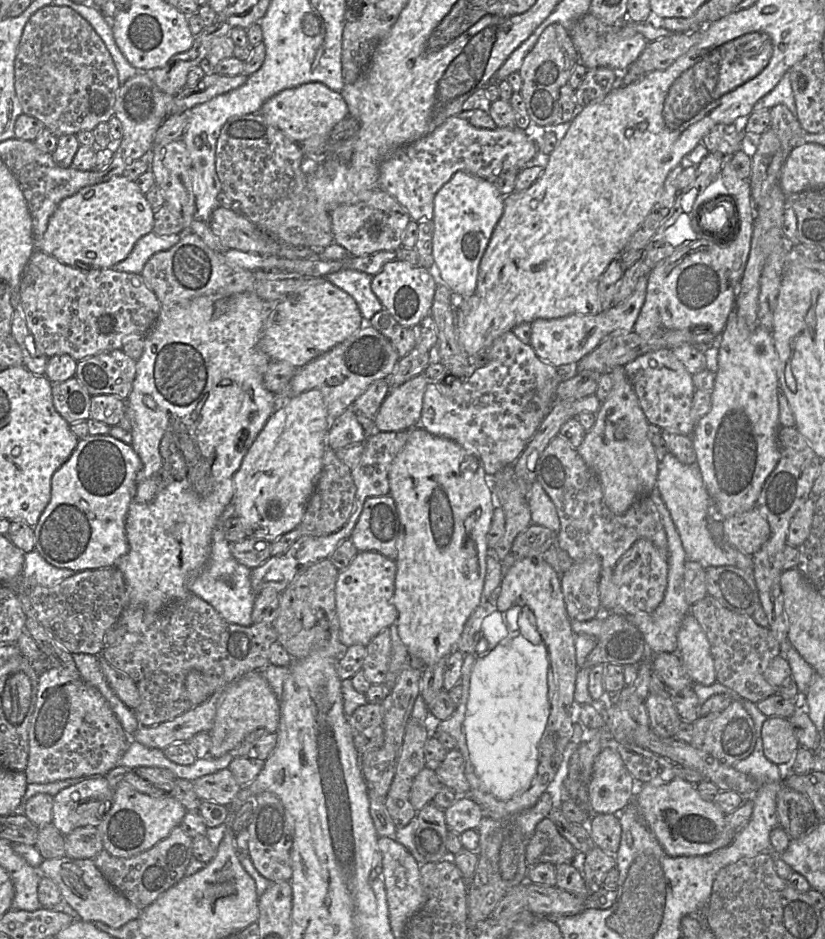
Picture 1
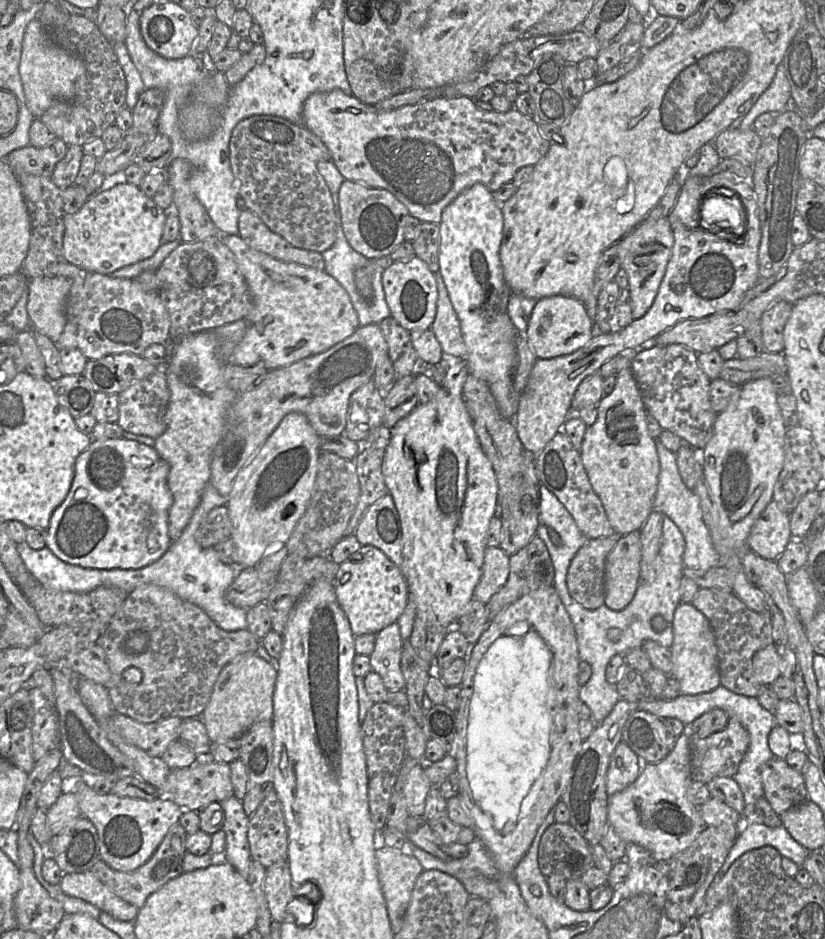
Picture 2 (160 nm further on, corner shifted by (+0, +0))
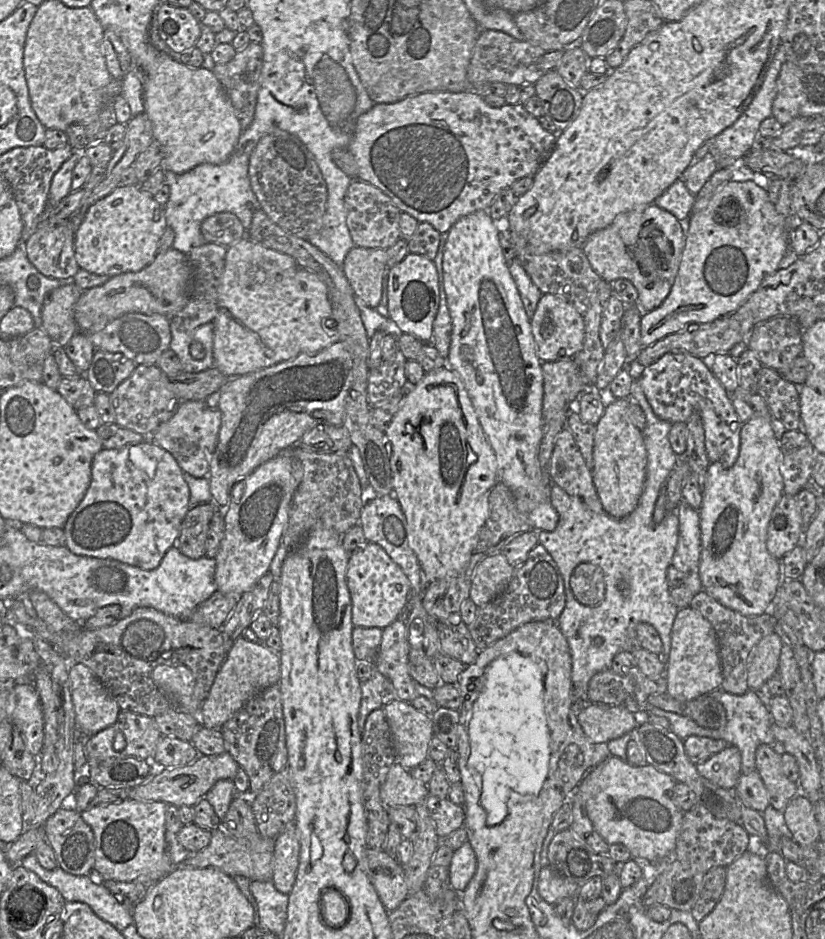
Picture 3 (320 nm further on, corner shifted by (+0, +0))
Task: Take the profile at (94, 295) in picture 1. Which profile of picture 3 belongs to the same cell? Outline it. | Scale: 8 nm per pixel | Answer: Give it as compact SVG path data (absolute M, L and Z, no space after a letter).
M127 313L108 323L103 330L87 336L97 350L121 353L137 365L156 365L161 354L170 349L170 319L161 314Z

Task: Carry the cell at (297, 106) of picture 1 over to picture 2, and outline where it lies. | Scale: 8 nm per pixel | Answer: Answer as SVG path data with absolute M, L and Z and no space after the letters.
M335 89L329 92L312 93L304 102L302 118L303 126L317 136L327 147L331 155L331 161L345 180L362 183L371 188L387 190L406 207L412 217L417 218L421 222L429 222L438 225L441 222L441 215L444 208L464 190L476 183L481 183L491 192L495 192L504 183L511 182L520 168L524 166L535 166L540 162L550 146L550 142L539 130L538 122L525 117L514 107L505 113L496 112L494 110L483 111L475 105L473 99L465 96L455 98L438 97L414 105L400 107L392 111L382 111L377 109L374 105L367 105L360 102L353 95L347 95L339 89Z

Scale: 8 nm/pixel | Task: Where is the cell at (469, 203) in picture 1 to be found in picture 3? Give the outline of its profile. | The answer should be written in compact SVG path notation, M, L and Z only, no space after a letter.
M487 210L461 217L448 231L443 252L443 284L452 320L451 341L446 365L461 379L478 422L497 461L497 481L513 494L518 511L524 514L532 530L552 532L558 514L550 503L550 484L544 483L538 461L542 438L543 374L535 341L516 285L510 275L499 242L499 225Z

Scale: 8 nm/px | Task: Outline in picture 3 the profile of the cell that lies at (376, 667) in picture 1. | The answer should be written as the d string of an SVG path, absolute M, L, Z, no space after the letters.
M397 619L382 629L374 670L392 683L397 699L411 702L418 696L415 692L414 680L409 674L406 627L402 619Z

